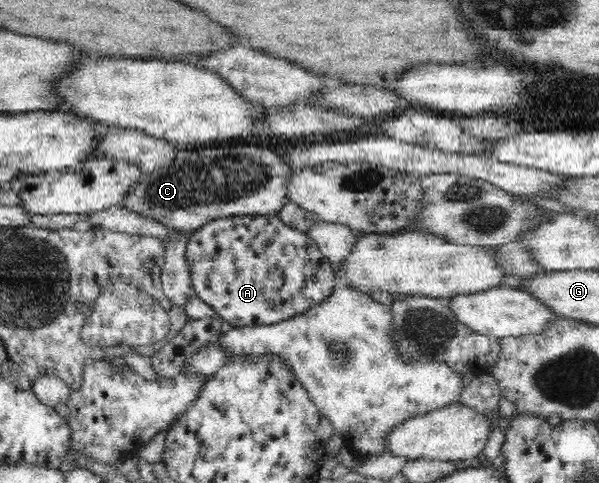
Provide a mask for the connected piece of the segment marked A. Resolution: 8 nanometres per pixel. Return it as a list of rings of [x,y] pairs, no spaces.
[[[242,215],[212,220],[195,231],[186,245],[186,259],[192,265],[192,281],[198,297],[212,306],[223,321],[249,327],[276,324],[304,314],[332,296],[336,272],[308,233],[292,228],[280,215]]]

